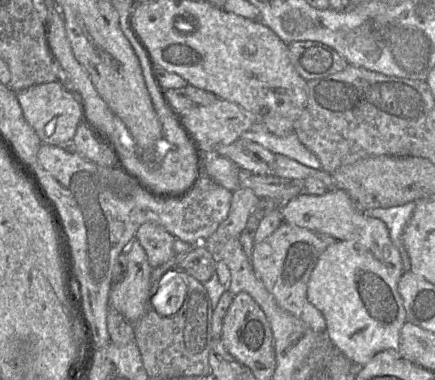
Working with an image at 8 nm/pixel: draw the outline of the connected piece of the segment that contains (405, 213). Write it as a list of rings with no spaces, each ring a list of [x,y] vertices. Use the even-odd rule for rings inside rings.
[[[408,202],[400,206],[390,208],[374,208],[367,212],[362,212],[366,213],[369,217],[380,219],[386,224],[389,230],[390,238],[400,252],[404,272],[410,270],[411,262],[403,245],[402,235],[413,214],[415,203],[416,202]]]

